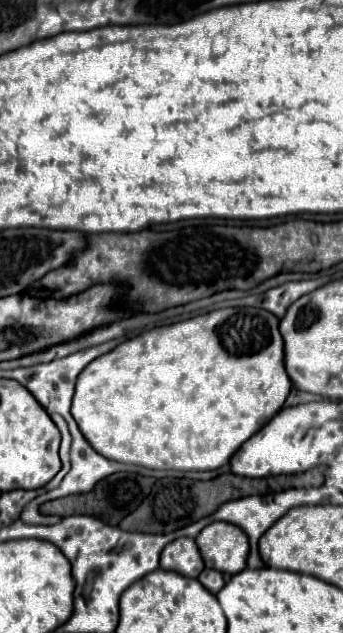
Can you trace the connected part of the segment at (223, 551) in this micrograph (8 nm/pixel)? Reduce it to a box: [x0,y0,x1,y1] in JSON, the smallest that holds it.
[195,522,249,574]

